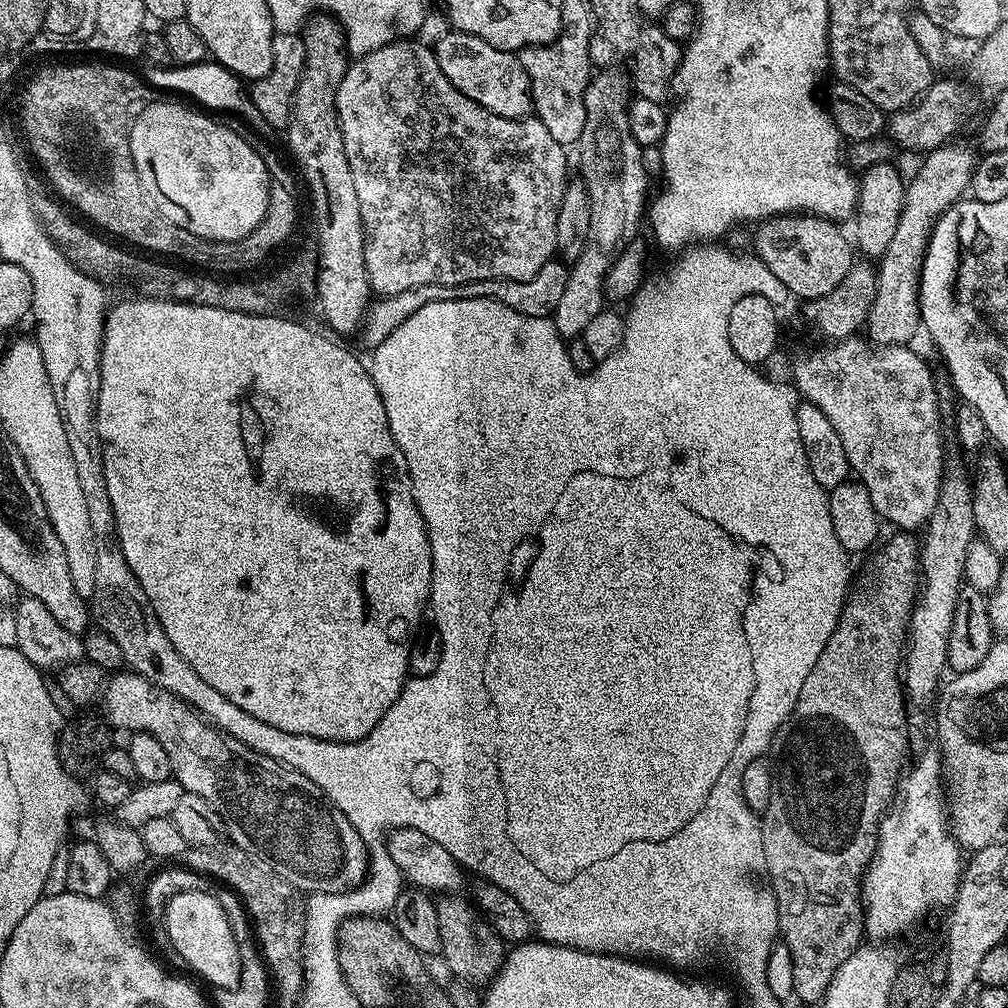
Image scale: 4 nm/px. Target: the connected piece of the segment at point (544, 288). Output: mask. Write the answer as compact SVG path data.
M551 260L546 266L538 270L534 278L528 280L516 279L482 279L478 282L462 284L427 283L424 286L411 287L401 294L379 297L368 307L364 323L360 327L360 335L368 348L380 345L415 311L422 309L430 302L465 300L466 298L488 297L491 300L502 302L512 310L528 317L551 317L562 298L562 290L568 281L568 271L565 263L560 260Z

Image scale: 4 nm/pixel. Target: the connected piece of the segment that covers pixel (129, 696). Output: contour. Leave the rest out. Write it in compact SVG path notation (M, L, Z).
M121 670L115 673L107 681L102 704L108 707L106 720L113 729L125 728L128 734L154 734L154 738L158 738L166 749L174 778L184 787L184 791L198 794L198 798L206 798L206 802L218 810L224 819L227 839L252 856L264 859L301 893L347 892L349 888L359 886L367 876L368 845L358 830L354 830L346 814L335 808L321 793L320 785L310 782L306 774L238 742L238 738L220 731L180 697L170 694L170 690L162 690L138 672Z

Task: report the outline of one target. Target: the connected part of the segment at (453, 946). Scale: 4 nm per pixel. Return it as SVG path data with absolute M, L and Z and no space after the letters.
M444 894L436 900L438 930L442 934L439 955L444 956L455 979L464 980L467 984L484 986L496 977L498 970L503 966L506 944L487 919L481 918L477 909L469 901L468 905L462 897L460 894Z

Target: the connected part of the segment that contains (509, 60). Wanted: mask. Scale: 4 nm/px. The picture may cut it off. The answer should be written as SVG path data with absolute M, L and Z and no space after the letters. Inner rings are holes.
M448 30L448 33L434 44L438 58L438 66L442 66L442 74L466 98L478 102L486 110L498 114L502 118L523 120L533 111L532 87L528 81L526 70L522 70L519 55L503 52L490 42L482 42L482 38L471 36L465 32Z

